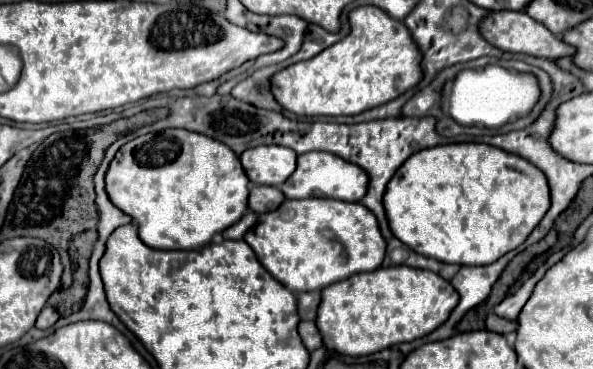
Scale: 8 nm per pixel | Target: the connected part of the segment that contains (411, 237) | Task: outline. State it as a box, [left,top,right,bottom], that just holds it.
[383,144,549,266]

